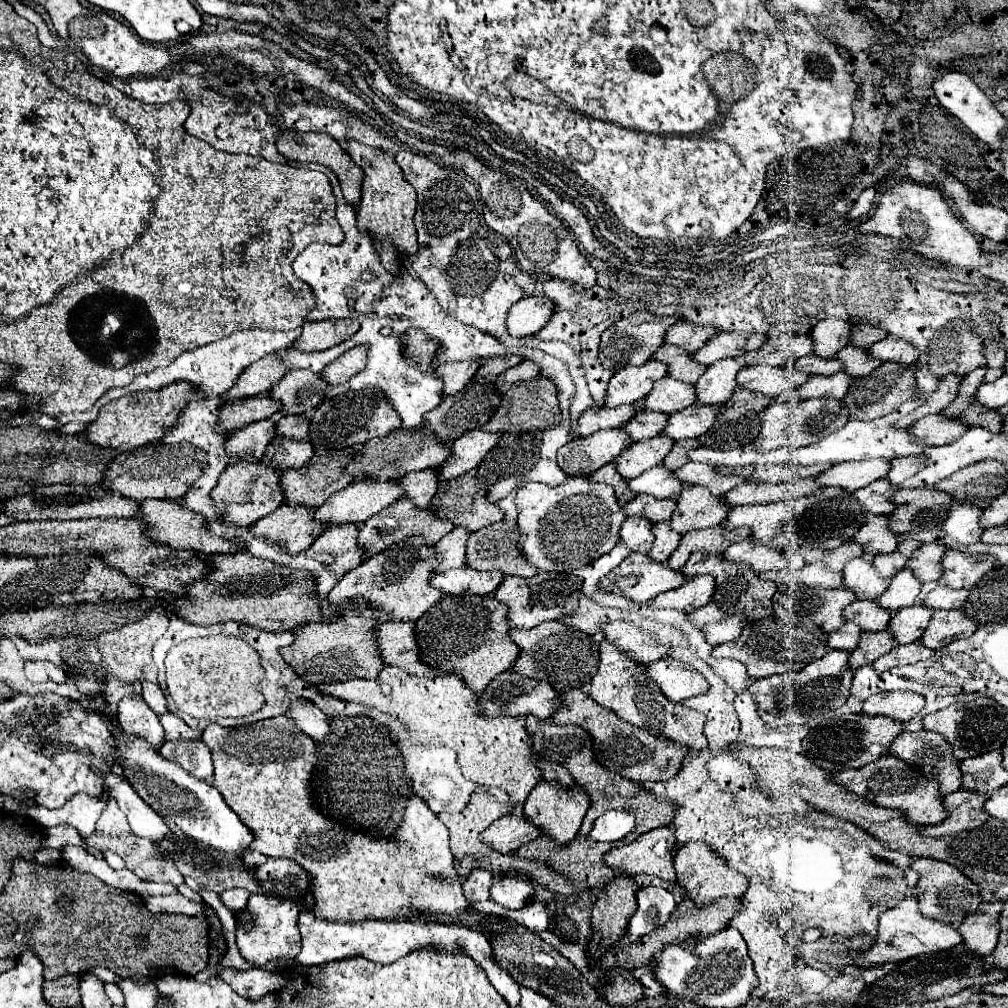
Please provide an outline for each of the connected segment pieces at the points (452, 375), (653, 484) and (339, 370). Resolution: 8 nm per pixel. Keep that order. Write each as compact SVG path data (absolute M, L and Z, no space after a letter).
M468 359L468 361L438 365L436 373L444 379L444 391L442 393L454 395L456 391L462 391L464 385L476 375L480 365L482 365L482 359Z
M658 465L658 467L652 467L650 471L644 471L640 477L630 479L628 487L636 495L648 493L648 495L666 499L666 497L672 497L672 495L680 493L686 487L686 483L680 481L674 471L666 469L664 465Z
M356 345L344 355L340 355L334 363L330 363L330 367L326 367L320 375L332 385L346 383L366 367L366 359L368 359L368 345Z

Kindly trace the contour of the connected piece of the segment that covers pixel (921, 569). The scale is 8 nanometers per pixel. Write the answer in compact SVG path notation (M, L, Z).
M938 543L922 545L918 551L912 553L906 567L918 573L918 579L922 579L922 583L936 581L942 575L942 555L944 553L946 553L946 545L938 545Z

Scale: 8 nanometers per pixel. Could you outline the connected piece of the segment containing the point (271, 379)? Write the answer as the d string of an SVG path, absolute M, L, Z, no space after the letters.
M270 353L262 359L258 359L256 363L252 363L242 379L238 379L238 383L234 385L234 391L230 391L230 395L224 395L226 401L230 399L242 399L246 395L264 395L268 393L290 369L282 363L278 353Z

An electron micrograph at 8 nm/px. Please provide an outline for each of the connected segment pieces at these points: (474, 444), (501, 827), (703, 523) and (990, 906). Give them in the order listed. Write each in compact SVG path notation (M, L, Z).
M472 429L466 435L462 435L452 445L450 459L444 461L444 471L440 473L444 481L460 477L468 473L470 469L478 467L478 463L486 457L486 453L498 443L502 433L488 433L484 429Z
M510 813L500 819L496 819L484 833L482 841L494 847L496 851L516 851L528 841L534 841L540 835L540 829L534 827L524 815Z
M690 485L678 495L678 511L672 515L674 531L686 535L688 531L708 529L720 525L728 517L730 505L722 497L712 495L706 487Z
M980 903L978 911L974 915L968 915L962 925L960 933L964 935L964 943L978 951L978 955L990 955L998 943L1000 935L1000 919L1002 903Z

